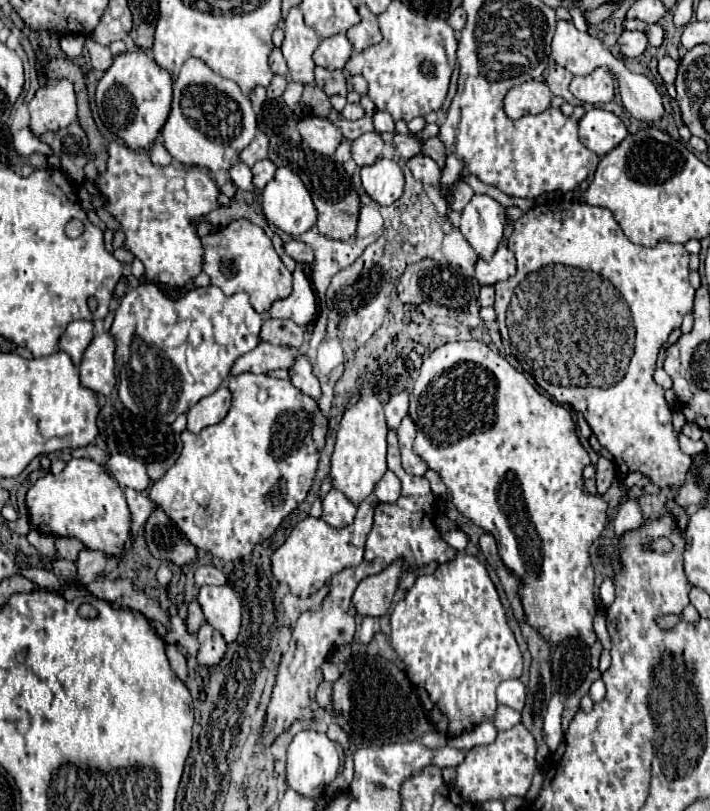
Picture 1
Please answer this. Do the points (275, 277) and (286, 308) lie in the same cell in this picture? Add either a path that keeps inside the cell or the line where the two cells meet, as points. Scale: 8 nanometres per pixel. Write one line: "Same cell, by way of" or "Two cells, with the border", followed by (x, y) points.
Two cells, with the border (269, 317), (269, 312), (271, 310), (271, 307), (273, 306), (273, 303), (280, 301), (281, 299), (286, 299), (292, 293), (292, 273)

